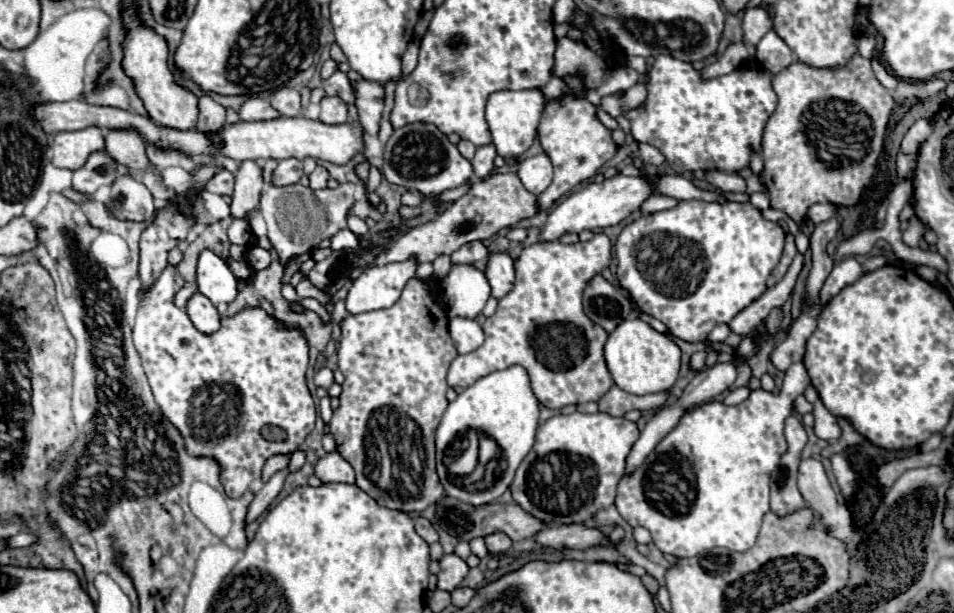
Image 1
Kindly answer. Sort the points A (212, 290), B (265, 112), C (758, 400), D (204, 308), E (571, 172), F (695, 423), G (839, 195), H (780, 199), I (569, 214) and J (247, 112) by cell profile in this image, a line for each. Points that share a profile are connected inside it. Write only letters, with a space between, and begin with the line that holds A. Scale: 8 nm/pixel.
A
B J
C F
D
E
G H
I

